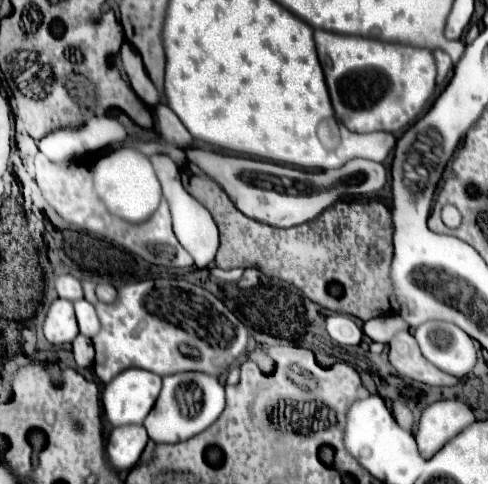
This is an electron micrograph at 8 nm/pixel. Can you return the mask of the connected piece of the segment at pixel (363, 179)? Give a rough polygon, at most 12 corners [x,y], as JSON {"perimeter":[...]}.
{"perimeter":[[192,148],[252,220],[292,228],[389,181],[381,163],[306,172]]}

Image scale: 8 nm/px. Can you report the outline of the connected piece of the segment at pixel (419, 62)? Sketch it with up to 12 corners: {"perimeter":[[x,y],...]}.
{"perimeter":[[314,30],[336,118],[404,132],[434,94],[428,48]]}

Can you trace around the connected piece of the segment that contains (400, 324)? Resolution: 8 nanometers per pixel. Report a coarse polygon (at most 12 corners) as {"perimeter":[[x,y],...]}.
{"perimeter":[[378,316],[364,322],[364,334],[388,342],[394,332],[408,328],[402,318]]}

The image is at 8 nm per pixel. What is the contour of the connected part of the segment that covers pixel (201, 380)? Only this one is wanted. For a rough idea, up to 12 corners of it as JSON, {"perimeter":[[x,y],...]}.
{"perimeter":[[204,372],[162,378],[144,420],[160,444],[188,440],[224,410],[224,386]]}

